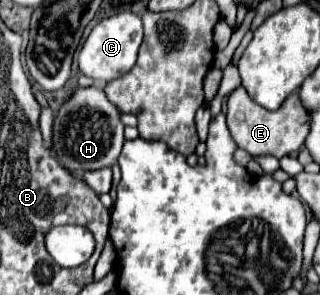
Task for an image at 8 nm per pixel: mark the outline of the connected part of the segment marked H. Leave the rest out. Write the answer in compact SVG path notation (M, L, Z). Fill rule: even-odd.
M89 86L77 88L63 102L53 120L53 156L69 172L87 172L83 174L83 178L97 194L107 194L111 190L113 174L107 166L113 166L117 162L117 156L121 154L121 146L125 142L125 124L119 118L121 112L107 100L105 92L99 86Z

